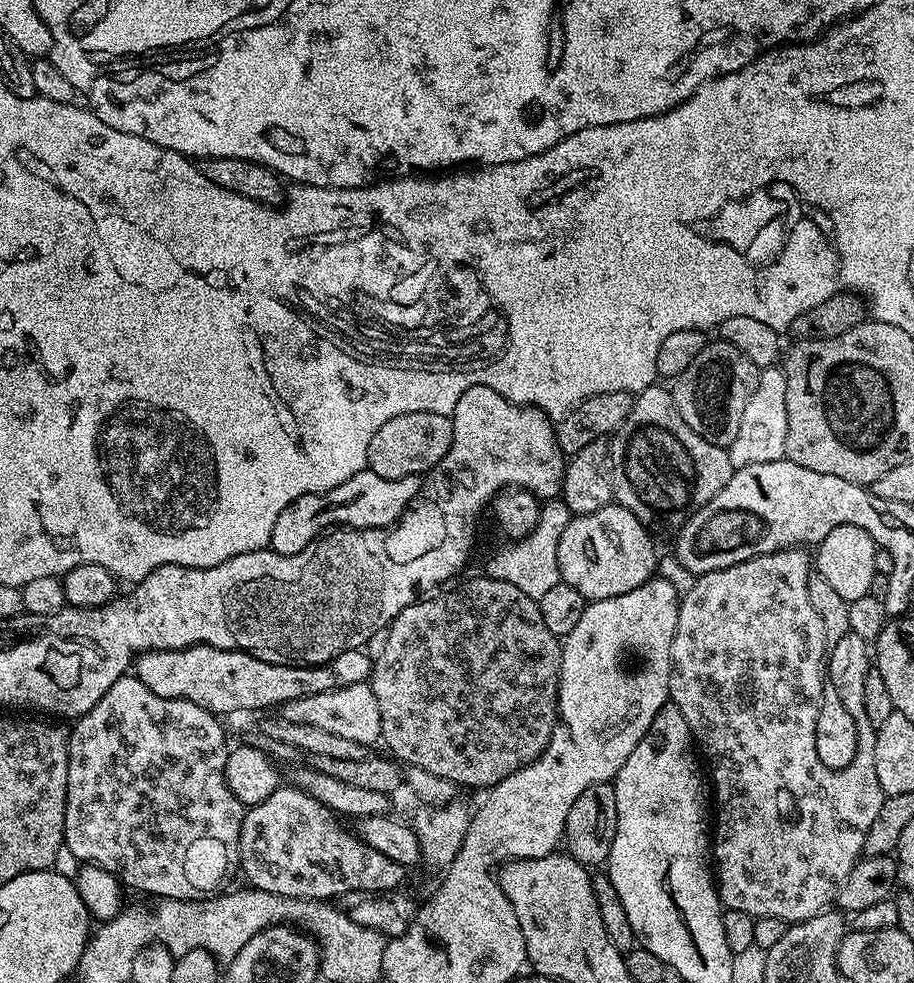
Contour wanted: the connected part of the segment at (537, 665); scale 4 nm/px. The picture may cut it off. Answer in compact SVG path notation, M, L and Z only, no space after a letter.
M481 574L477 580L468 580L461 588L456 588L453 592L441 591L439 594L429 595L427 598L421 598L414 604L408 604L399 612L398 615L393 618L391 624L386 629L386 646L382 650L382 654L375 657L374 663L376 664L372 668L372 677L370 677L370 683L372 686L372 693L374 698L378 702L378 714L380 715L380 721L382 722L382 730L380 735L383 743L388 743L388 748L393 757L397 761L403 762L405 760L408 764L413 764L416 770L421 773L429 772L434 774L438 778L446 778L451 780L453 784L457 786L463 786L465 784L468 788L482 788L482 790L489 790L495 787L496 784L502 782L504 778L510 778L510 774L514 774L519 768L526 767L530 762L537 760L539 756L546 750L546 746L550 742L552 732L556 728L558 723L558 697L560 695L560 654L562 651L561 641L554 634L550 634L550 630L546 630L546 622L542 622L542 614L540 613L540 605L537 601L531 600L526 594L522 594L522 590L518 590L518 586L510 586L510 582L502 582L496 580L490 575Z

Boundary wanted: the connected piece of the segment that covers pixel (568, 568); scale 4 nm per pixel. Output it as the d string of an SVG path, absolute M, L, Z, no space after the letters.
M615 502L585 516L573 515L558 542L561 581L574 586L585 601L591 602L621 596L653 579L656 548L644 524L641 517Z

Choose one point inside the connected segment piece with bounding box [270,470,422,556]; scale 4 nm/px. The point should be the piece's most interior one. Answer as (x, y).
(366, 500)

